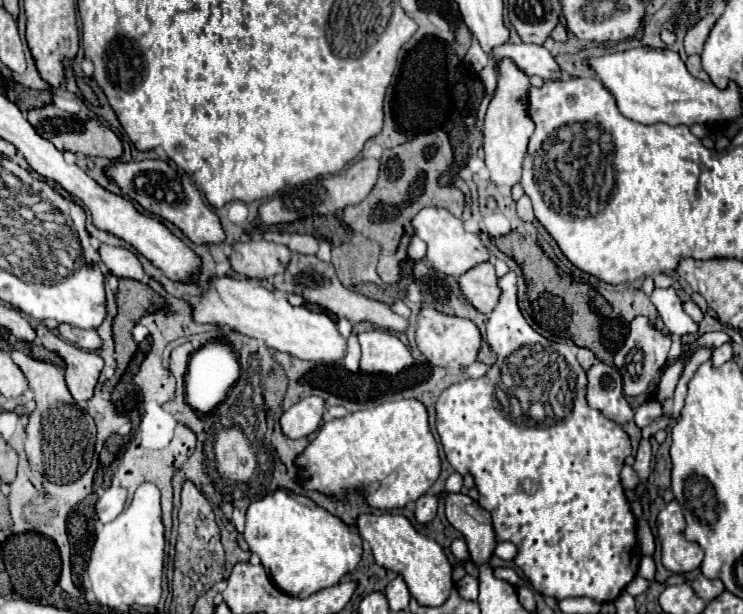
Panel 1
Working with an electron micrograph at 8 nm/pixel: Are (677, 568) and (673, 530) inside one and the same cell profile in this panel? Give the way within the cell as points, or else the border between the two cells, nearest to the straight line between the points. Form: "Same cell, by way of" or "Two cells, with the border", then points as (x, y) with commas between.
Same cell, by way of (669, 560)

